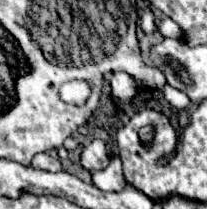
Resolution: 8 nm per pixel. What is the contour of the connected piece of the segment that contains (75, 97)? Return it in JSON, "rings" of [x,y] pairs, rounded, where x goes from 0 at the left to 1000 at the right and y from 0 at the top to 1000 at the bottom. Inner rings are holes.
{"rings":[[[401,383],[314,392],[285,431],[285,459],[304,469],[304,488],[343,488],[362,507],[401,507],[401,488],[420,488],[430,450],[440,450],[440,402],[401,392]]]}

